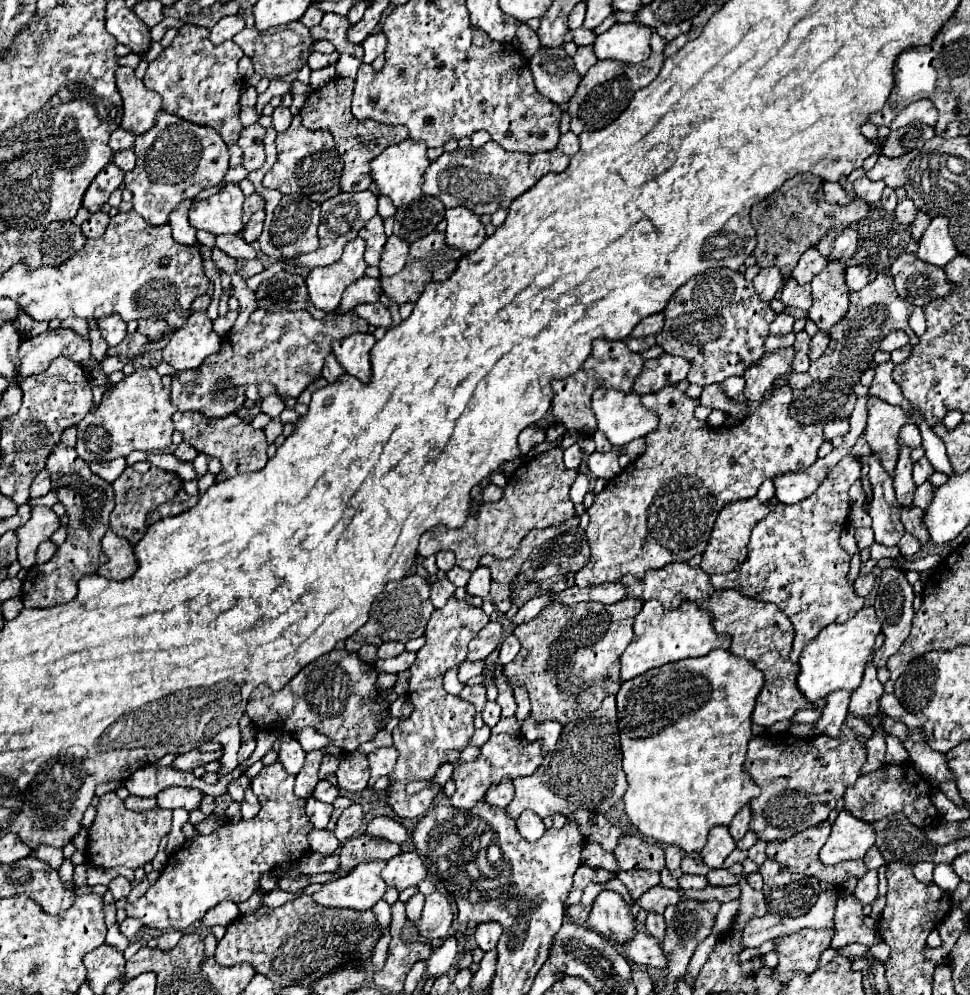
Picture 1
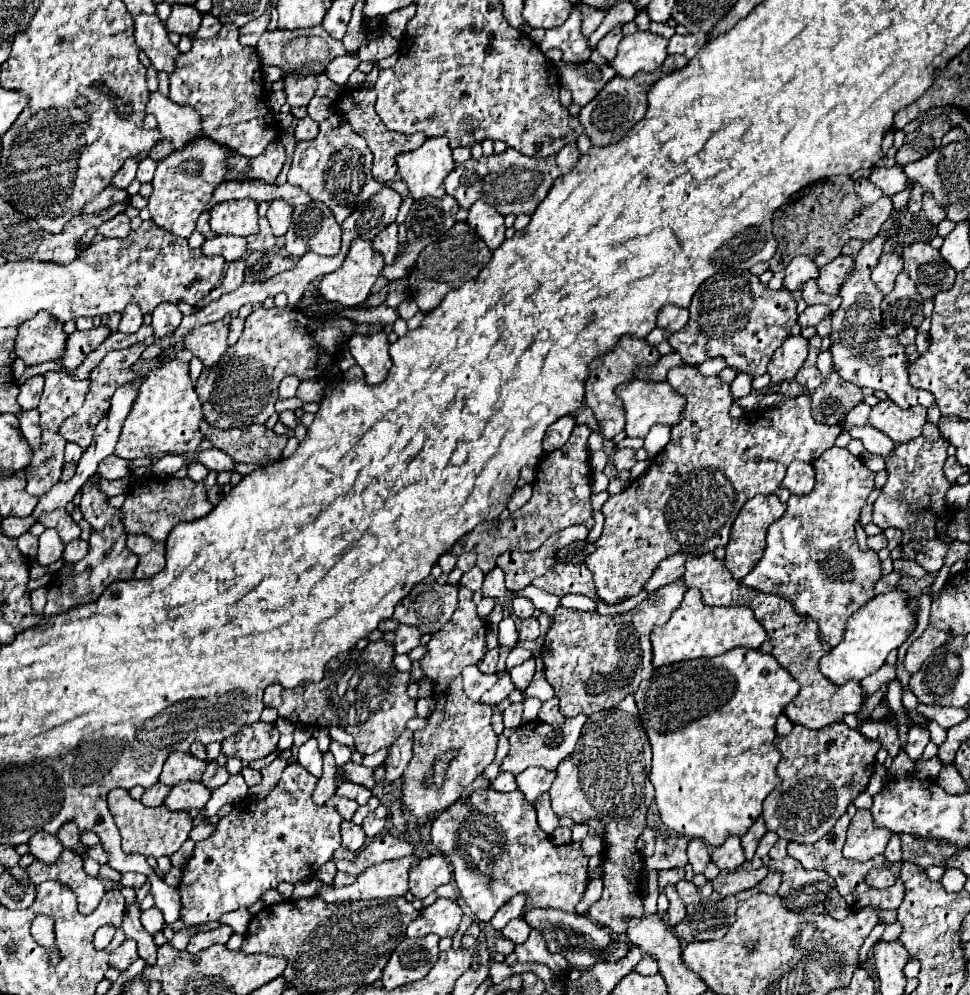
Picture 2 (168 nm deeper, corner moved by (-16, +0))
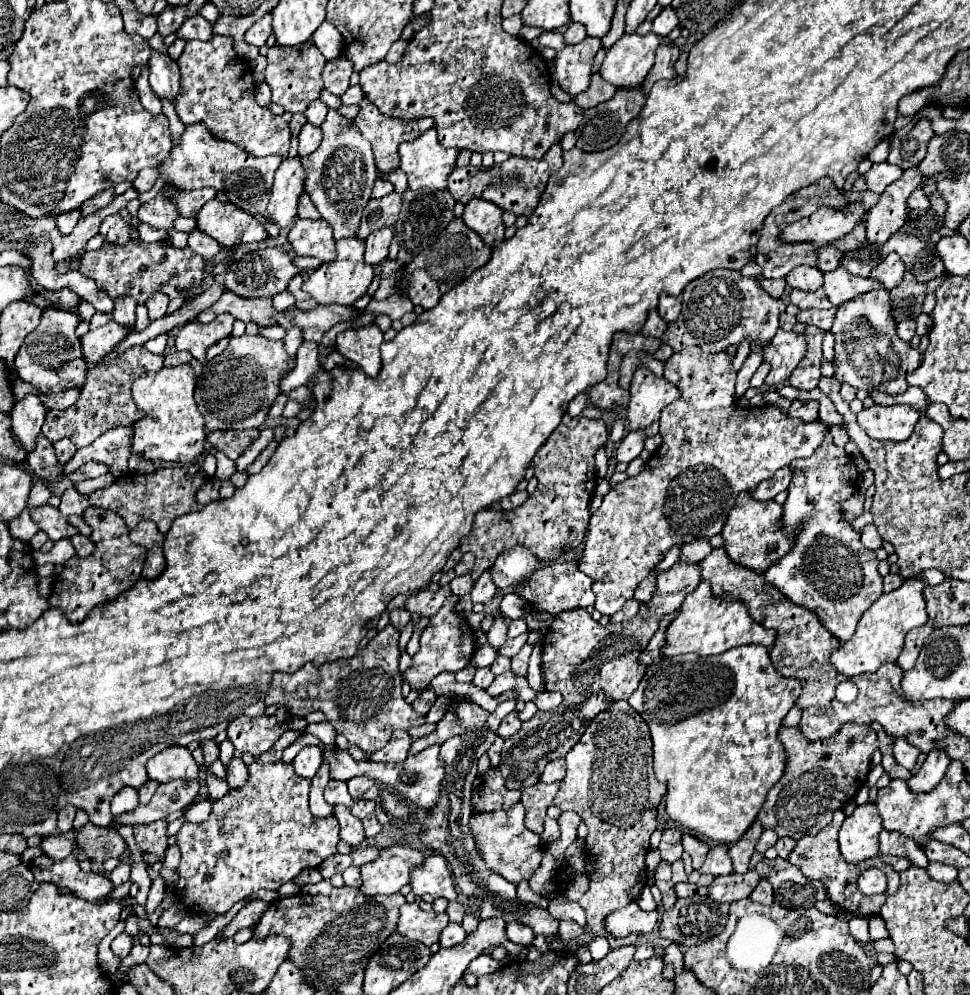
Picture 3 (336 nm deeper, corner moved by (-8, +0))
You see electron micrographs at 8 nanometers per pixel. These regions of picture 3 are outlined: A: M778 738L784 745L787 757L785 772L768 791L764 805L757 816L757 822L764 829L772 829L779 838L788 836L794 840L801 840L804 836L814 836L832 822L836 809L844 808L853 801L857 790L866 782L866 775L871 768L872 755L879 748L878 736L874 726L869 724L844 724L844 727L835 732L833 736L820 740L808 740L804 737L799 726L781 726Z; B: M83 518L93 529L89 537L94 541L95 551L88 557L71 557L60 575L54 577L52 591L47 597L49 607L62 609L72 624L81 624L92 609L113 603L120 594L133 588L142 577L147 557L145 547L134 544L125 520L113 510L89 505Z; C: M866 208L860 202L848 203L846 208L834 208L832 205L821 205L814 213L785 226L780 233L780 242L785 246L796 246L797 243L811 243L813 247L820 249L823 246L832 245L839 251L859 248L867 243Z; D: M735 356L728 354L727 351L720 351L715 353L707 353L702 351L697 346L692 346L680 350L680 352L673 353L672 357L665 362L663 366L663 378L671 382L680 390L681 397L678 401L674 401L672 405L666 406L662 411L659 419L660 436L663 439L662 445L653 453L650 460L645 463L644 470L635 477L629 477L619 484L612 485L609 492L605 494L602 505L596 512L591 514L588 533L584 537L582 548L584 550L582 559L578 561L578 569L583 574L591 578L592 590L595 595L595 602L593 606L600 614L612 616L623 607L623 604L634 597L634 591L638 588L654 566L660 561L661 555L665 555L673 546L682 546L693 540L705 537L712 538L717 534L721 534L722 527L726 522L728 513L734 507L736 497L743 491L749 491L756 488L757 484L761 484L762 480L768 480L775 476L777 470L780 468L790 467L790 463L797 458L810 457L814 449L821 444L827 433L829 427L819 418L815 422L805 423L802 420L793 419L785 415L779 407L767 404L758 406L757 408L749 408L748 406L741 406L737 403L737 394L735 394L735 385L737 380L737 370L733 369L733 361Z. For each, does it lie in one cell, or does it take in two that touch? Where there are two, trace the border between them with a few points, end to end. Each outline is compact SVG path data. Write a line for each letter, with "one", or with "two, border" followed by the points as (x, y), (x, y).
A: one
B: one
C: two, border (863, 222), (846, 234), (830, 244)
D: one

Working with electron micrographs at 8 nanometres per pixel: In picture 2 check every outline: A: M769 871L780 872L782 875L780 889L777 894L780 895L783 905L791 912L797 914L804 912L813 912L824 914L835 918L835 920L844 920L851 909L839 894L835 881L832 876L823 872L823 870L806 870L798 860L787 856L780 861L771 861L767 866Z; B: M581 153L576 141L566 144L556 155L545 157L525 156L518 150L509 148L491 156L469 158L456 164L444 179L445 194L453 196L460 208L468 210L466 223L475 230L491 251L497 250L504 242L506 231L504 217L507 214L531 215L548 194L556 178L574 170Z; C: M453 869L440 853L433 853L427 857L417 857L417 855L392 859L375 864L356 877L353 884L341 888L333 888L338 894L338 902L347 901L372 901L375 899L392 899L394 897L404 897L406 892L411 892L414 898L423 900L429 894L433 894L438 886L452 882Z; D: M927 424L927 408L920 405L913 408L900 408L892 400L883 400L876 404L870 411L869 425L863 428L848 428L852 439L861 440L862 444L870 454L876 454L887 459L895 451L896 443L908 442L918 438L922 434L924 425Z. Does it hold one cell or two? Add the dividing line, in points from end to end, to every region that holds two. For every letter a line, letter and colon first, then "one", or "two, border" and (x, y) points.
A: one
B: two, border (467, 209), (476, 200), (482, 200), (489, 203), (503, 217)
C: two, border (420, 858), (408, 869), (409, 890)
D: two, border (868, 425), (879, 429), (895, 443)

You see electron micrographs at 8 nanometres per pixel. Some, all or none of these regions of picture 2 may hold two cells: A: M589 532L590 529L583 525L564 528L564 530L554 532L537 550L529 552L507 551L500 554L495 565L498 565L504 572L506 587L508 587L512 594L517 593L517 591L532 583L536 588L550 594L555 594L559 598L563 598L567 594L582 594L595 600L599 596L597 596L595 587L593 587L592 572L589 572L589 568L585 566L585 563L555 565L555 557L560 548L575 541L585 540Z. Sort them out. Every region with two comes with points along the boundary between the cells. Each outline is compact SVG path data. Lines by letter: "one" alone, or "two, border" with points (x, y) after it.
A: two, border (555, 566), (552, 566), (530, 582)

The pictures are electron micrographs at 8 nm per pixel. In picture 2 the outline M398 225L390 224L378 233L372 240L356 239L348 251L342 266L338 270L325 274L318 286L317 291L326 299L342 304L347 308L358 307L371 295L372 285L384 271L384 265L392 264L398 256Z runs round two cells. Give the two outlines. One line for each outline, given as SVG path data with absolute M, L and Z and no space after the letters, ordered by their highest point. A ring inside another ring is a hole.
M395 223L390 224L387 228L384 228L378 233L374 239L371 240L376 252L380 252L384 256L384 262L386 265L392 264L396 261L398 256L398 225Z
M353 240L342 266L338 270L325 274L317 291L326 301L340 303L347 308L358 307L371 295L372 285L384 271L384 265L384 256L376 252L371 240Z

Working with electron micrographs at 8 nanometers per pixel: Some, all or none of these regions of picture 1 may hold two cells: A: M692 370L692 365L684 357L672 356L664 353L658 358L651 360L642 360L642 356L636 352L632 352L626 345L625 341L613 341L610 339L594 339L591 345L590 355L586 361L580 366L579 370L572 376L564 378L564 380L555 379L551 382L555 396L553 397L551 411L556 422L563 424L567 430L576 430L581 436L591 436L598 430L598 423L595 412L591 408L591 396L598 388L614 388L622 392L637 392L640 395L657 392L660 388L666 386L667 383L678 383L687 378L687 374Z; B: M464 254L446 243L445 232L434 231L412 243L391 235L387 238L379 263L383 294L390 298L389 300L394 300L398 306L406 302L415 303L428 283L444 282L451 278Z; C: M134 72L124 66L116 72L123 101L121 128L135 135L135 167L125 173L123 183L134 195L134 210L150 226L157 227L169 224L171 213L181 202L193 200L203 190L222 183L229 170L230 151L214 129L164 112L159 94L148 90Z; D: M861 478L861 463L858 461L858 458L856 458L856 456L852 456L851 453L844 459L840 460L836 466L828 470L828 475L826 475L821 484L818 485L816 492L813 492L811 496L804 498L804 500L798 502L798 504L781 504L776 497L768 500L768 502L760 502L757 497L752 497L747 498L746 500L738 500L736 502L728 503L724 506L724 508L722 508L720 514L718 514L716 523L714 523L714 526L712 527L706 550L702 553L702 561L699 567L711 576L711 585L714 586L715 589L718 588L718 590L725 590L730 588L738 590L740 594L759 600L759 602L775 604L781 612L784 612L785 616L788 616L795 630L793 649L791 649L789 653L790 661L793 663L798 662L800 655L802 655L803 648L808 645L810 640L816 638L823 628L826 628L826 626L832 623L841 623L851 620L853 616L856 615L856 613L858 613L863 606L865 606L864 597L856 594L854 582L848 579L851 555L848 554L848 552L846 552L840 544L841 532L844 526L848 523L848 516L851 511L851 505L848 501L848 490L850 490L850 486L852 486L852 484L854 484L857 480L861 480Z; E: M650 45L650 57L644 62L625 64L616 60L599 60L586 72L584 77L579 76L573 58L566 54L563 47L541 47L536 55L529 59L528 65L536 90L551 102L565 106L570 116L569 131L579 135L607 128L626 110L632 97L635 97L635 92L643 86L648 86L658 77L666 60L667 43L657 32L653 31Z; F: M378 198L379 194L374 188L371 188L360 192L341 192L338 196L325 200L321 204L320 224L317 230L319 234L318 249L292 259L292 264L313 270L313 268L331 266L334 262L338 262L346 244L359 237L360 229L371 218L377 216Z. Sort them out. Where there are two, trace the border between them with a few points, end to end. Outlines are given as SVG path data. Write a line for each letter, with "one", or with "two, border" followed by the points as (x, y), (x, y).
A: two, border (645, 360), (639, 374), (633, 380), (631, 386), (633, 390)
B: two, border (409, 243), (407, 257), (403, 266), (391, 275), (385, 274), (381, 276)
C: two, border (162, 111), (156, 116), (151, 127), (144, 133), (135, 136)
D: two, border (778, 500), (775, 506), (753, 526), (743, 561), (732, 571), (710, 575)
E: two, border (582, 77), (575, 92), (565, 103), (565, 106)
F: one

